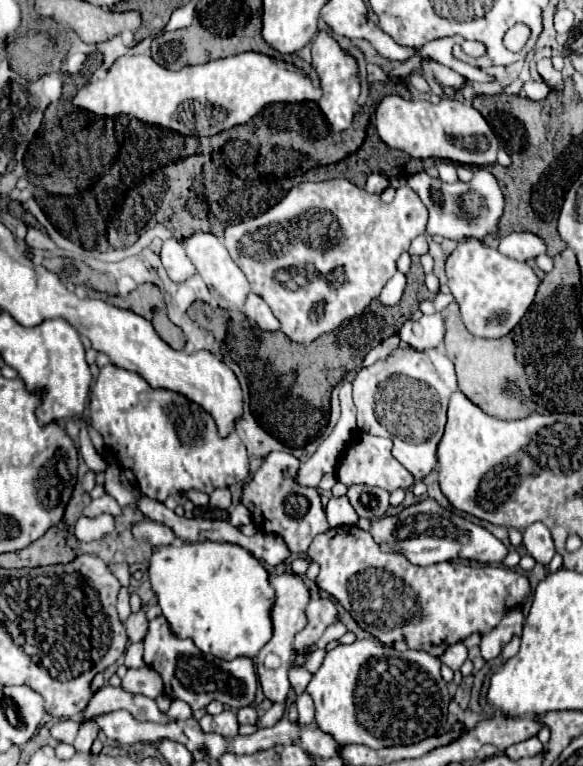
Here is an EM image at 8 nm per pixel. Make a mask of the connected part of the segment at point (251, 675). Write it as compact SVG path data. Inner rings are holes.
M157 616L155 620L149 622L149 632L143 640L143 646L145 646L143 660L149 668L161 674L165 694L169 700L185 700L193 710L205 708L211 700L219 700L231 708L253 704L255 690L257 690L257 676L255 676L253 660L235 658L227 662L211 654L203 654L193 644L193 640L177 638L163 616Z

